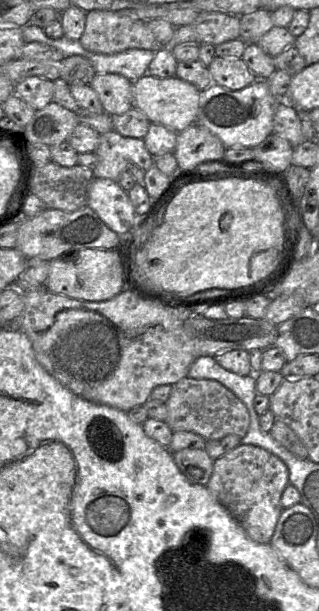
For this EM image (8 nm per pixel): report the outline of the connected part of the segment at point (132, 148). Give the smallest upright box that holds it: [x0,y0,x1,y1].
[93,130,154,182]

